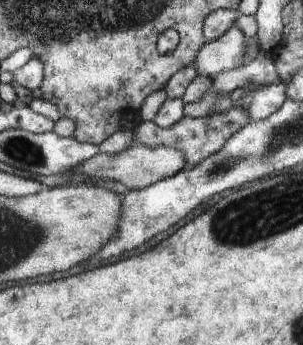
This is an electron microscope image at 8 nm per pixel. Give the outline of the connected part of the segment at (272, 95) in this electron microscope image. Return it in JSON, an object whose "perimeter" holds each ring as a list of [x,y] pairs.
{"perimeter":[[[281,81],[271,85],[253,85],[246,82],[243,87],[249,87],[249,91],[245,91],[241,95],[241,99],[236,101],[236,105],[243,107],[243,111],[247,111],[247,115],[249,115],[245,124],[267,119],[269,115],[279,109],[285,98],[285,87]]]}

